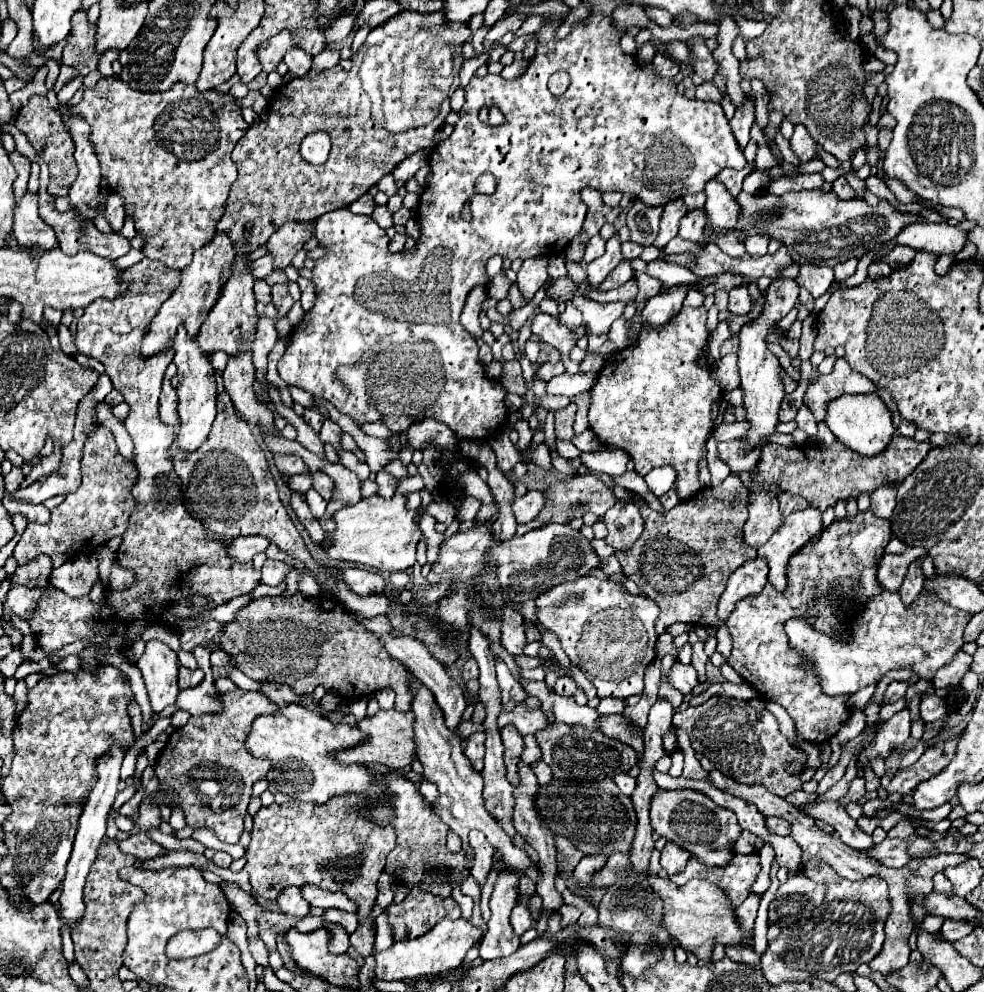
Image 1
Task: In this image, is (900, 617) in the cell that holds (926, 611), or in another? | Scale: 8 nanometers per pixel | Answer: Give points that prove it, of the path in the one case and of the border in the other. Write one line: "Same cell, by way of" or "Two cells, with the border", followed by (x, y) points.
Same cell, by way of (913, 609)

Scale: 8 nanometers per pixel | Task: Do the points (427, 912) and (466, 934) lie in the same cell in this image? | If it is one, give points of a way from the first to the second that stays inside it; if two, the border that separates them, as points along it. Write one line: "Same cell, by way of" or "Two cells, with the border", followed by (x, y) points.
Two cells, with the border (394, 941), (405, 941), (420, 938), (423, 934), (429, 932), (429, 930), (432, 930), (441, 920), (444, 920), (445, 918), (456, 920), (461, 917)

